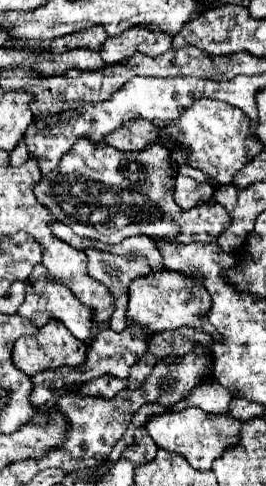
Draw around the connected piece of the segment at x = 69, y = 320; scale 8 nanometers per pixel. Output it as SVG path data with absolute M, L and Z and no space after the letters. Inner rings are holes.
M36 265L30 279L26 279L28 285L28 293L26 293L26 301L20 305L18 315L30 319L36 327L44 327L48 321L56 319L60 323L64 323L80 341L90 341L92 339L92 323L94 323L94 311L90 311L88 307L84 307L76 295L64 287L62 283L50 281L50 277L46 275L46 269L42 265Z

